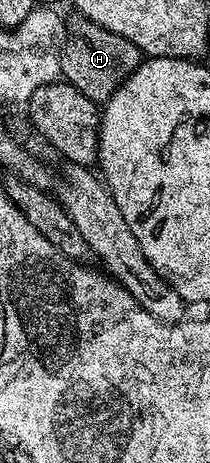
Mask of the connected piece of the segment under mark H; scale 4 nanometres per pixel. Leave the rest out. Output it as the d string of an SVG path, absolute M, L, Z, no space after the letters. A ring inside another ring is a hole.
M69 18L66 23L60 73L67 83L78 89L78 93L90 97L94 104L103 105L139 69L142 53L130 41L126 41L126 37L110 33L110 29L102 29L102 25L89 19L75 18Z

